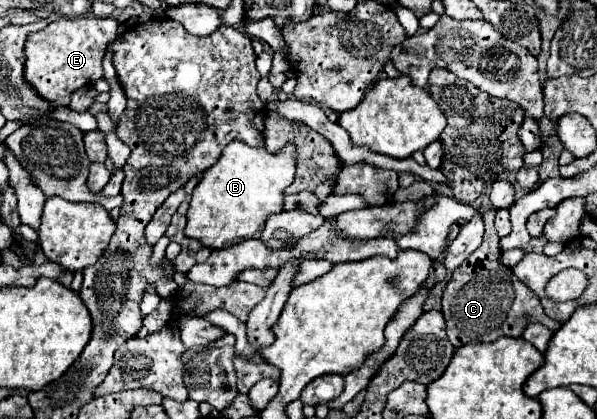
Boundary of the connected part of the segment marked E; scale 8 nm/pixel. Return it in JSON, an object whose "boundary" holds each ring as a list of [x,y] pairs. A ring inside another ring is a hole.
{"boundary":[[[60,18],[40,32],[32,32],[24,44],[24,78],[48,102],[68,106],[76,90],[94,84],[102,76],[102,58],[110,42],[116,40],[118,22],[114,18]]]}

